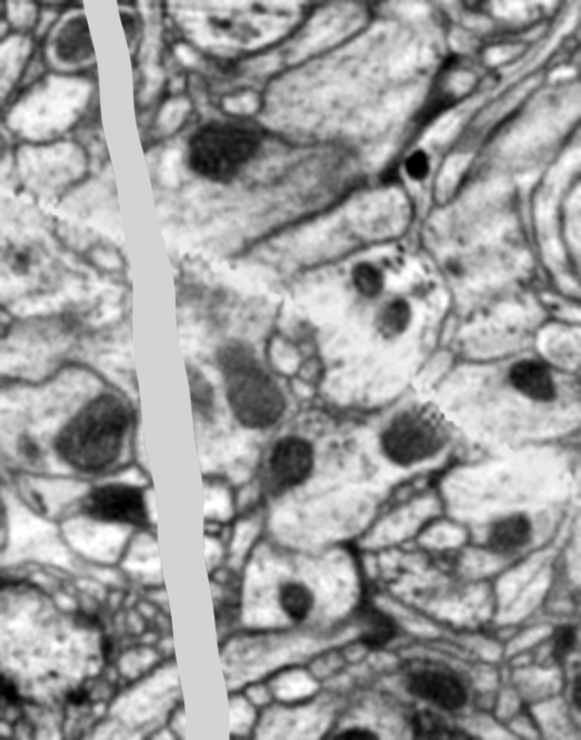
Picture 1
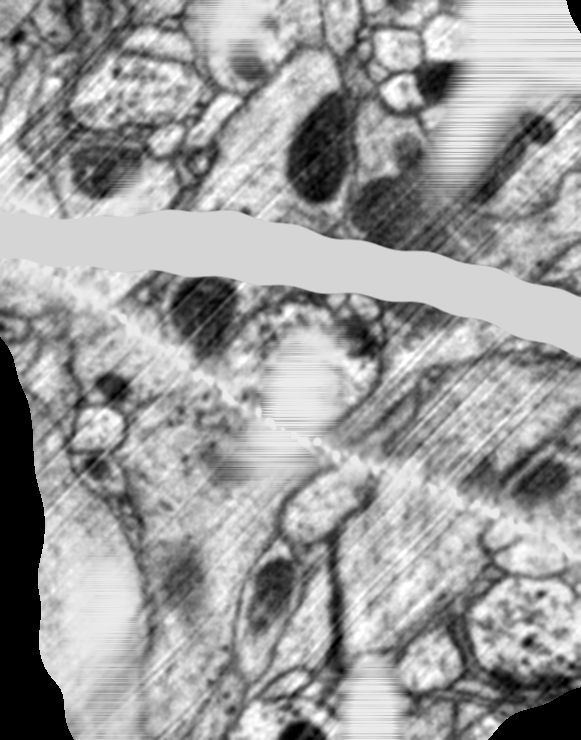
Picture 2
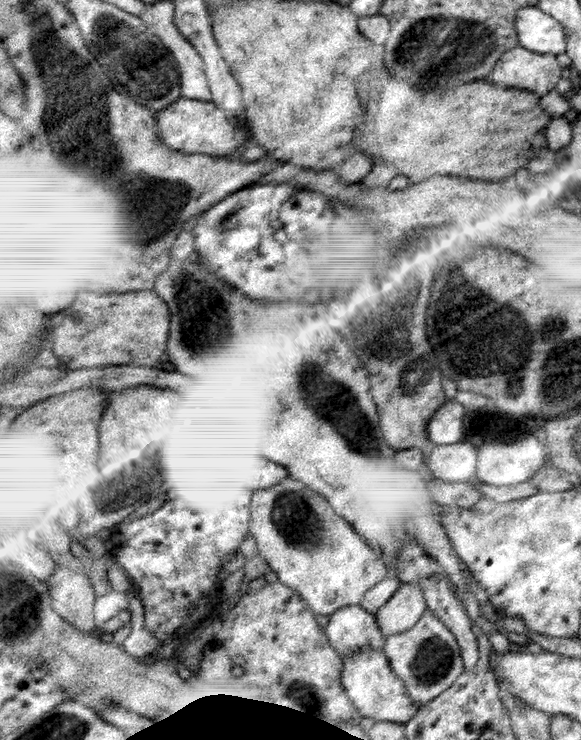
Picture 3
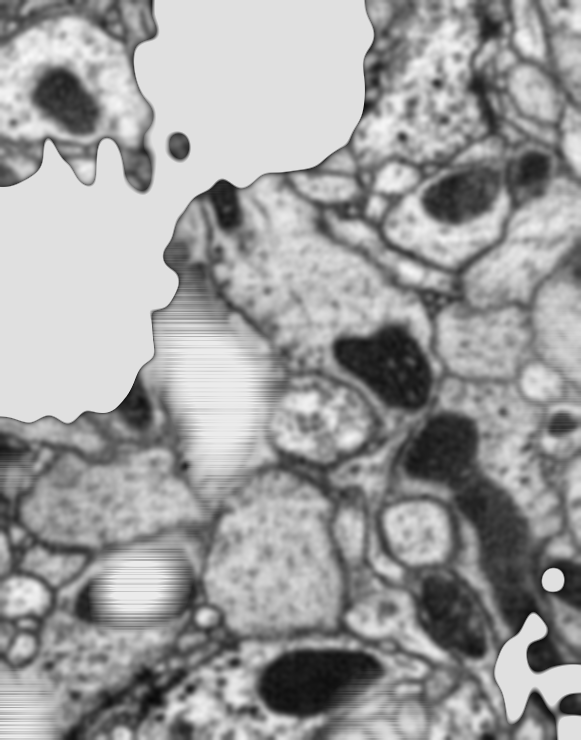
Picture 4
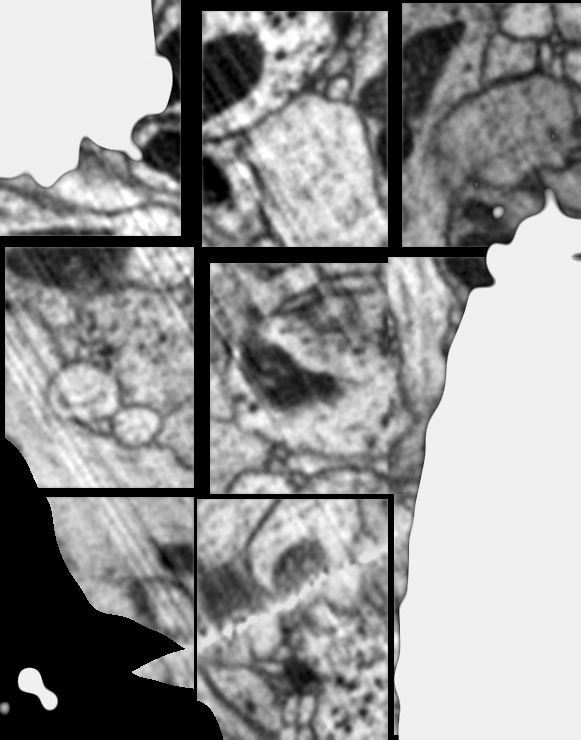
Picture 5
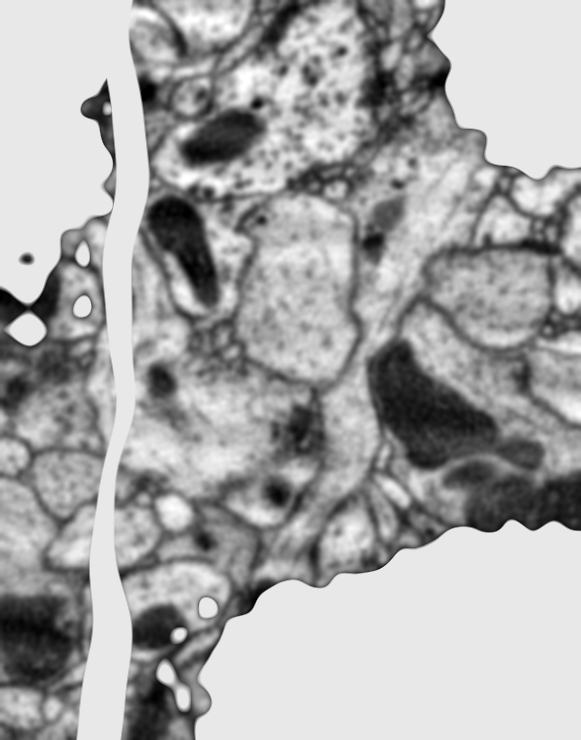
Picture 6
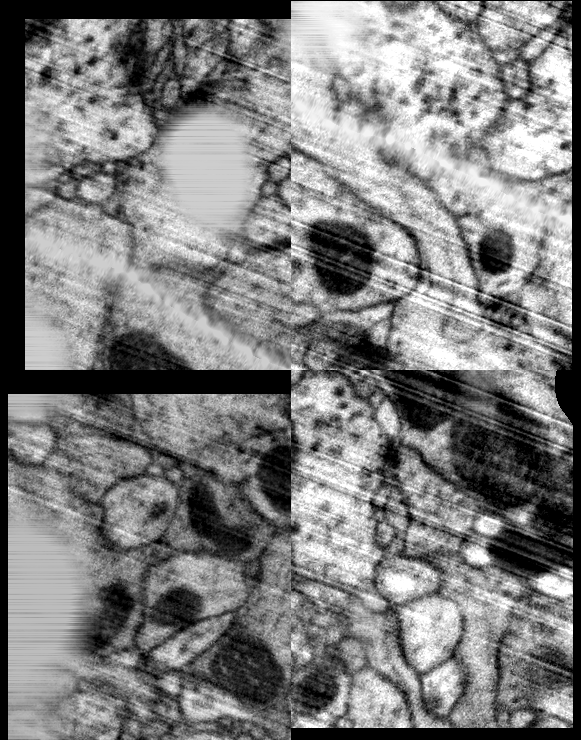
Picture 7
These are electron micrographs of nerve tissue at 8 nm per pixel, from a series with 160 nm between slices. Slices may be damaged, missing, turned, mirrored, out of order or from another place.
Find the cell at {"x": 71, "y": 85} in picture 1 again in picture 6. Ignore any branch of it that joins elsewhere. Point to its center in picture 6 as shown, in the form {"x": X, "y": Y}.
{"x": 541, "y": 191}

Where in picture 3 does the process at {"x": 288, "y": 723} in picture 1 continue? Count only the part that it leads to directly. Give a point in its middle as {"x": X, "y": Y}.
{"x": 375, "y": 693}

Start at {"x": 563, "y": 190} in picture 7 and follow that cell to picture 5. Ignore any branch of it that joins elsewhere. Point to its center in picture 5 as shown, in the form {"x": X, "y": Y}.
{"x": 208, "y": 179}

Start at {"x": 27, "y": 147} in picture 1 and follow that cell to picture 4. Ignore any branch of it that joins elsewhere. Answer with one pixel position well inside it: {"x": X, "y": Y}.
{"x": 56, "y": 567}

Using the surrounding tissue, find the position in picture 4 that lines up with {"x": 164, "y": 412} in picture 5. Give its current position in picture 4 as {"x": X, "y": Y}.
{"x": 514, "y": 382}

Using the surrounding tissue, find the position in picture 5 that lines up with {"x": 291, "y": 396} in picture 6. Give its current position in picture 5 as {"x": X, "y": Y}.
{"x": 371, "y": 308}

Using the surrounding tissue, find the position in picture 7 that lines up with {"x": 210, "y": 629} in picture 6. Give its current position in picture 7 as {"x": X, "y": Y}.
{"x": 216, "y": 612}

